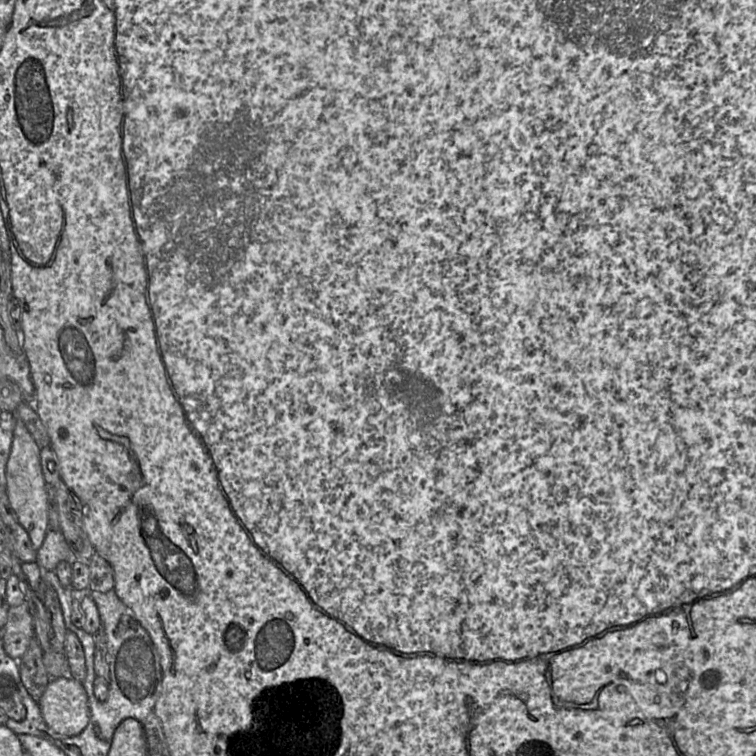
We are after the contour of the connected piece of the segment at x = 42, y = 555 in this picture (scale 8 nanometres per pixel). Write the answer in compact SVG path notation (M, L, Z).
M49 529L40 549L38 549L36 563L42 569L54 571L61 561L72 564L76 559L62 532Z

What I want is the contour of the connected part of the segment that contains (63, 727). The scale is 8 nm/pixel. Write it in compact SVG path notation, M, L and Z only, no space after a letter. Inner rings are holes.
M72 677L51 679L38 705L46 724L63 736L80 734L90 721L90 708L83 683Z

